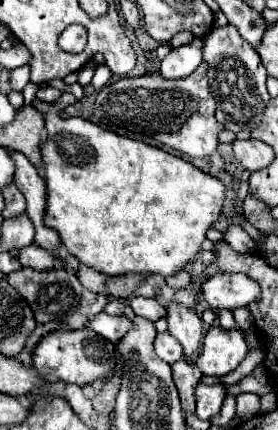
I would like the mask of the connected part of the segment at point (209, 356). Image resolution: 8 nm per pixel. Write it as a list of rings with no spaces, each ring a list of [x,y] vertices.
[[[212,325],[202,341],[196,365],[204,375],[226,375],[234,371],[246,357],[248,347],[240,329],[222,329]]]

